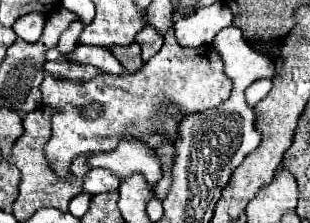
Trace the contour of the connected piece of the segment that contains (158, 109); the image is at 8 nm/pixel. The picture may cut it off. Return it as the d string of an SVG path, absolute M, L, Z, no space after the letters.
M171 27L164 36L162 49L144 65L142 71L130 75L96 75L90 81L58 81L58 77L50 77L46 73L42 81L42 99L44 105L54 109L52 115L52 137L44 145L44 155L54 171L56 177L66 179L72 177L68 173L68 165L82 153L88 151L106 151L114 149L118 139L130 131L132 125L140 125L140 139L146 141L150 147L158 149L164 141L174 141L176 137L176 123L190 113L200 113L204 109L214 109L222 101L230 97L232 81L224 75L224 65L220 55L214 47L200 47L200 49L182 49L174 39L174 28Z

